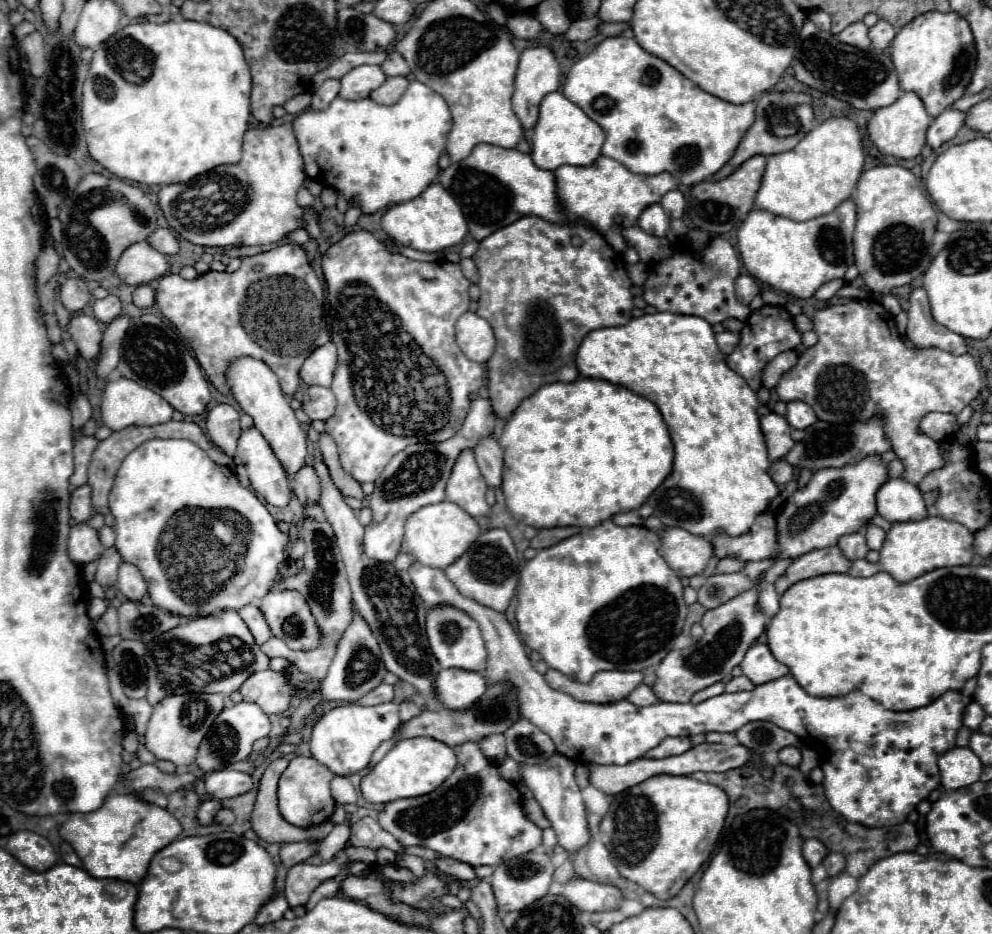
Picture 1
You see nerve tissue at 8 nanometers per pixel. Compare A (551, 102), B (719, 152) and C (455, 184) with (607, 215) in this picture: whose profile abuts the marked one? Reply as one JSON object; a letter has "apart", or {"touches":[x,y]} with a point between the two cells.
{"A":{"touches":[577,165]},"B":{"touches":[638,173]},"C":{"touches":[557,198]}}

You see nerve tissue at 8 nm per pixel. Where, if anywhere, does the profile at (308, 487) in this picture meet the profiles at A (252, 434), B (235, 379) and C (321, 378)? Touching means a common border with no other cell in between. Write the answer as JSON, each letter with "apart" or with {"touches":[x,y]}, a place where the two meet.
{"A":{"touches":[290,487]},"B":{"touches":[299,470]},"C":"apart"}

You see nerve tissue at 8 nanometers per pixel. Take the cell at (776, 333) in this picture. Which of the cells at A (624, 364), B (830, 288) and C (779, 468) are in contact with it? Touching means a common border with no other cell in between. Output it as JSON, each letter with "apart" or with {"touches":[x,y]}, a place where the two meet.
{"A":{"touches":[739,375]},"B":"apart","C":"apart"}

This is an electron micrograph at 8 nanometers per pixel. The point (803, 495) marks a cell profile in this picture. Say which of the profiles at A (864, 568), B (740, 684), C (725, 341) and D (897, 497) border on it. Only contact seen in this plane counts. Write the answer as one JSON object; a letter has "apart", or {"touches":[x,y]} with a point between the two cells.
{"A":"apart","B":"apart","C":"apart","D":{"touches":[876,493]}}

